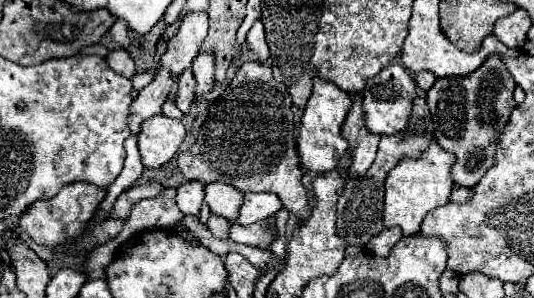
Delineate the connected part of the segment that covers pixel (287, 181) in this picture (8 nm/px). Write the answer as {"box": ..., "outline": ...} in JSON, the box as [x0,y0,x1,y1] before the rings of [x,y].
{"box":[177,61,311,223],"outline":[[[259,61],[245,63],[231,85],[209,107],[209,115],[189,151],[181,153],[177,167],[189,181],[223,181],[237,191],[269,191],[279,195],[283,207],[301,223],[309,219],[311,205],[301,185],[301,169],[295,153],[295,115],[289,93],[271,75],[271,69]]]}

